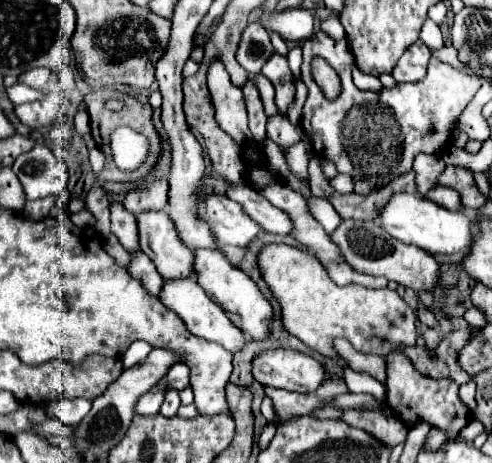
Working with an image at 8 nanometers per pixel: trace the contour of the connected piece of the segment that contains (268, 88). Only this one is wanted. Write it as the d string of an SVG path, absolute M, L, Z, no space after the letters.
M262 74L256 76L256 86L260 90L260 96L262 96L262 102L264 102L264 108L266 108L266 114L272 116L272 114L278 114L276 110L276 104L274 104L274 86L268 78L264 78Z

